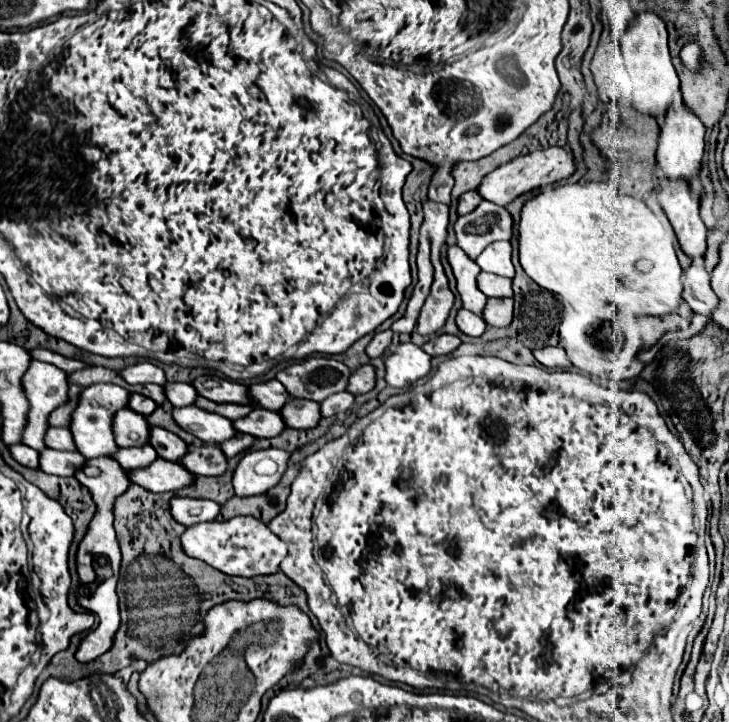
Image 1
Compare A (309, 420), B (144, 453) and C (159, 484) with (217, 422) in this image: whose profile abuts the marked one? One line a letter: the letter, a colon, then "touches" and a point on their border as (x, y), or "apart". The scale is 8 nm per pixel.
A: apart
B: apart
C: apart

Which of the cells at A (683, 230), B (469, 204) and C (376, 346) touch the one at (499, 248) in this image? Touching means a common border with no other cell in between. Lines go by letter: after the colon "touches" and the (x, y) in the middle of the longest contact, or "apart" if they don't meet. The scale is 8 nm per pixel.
A: apart
B: apart
C: apart

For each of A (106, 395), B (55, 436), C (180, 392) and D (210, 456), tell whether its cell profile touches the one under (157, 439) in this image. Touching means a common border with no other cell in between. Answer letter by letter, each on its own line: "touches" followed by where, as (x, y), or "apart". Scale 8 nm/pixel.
A: apart
B: apart
C: apart
D: touches (184, 454)

